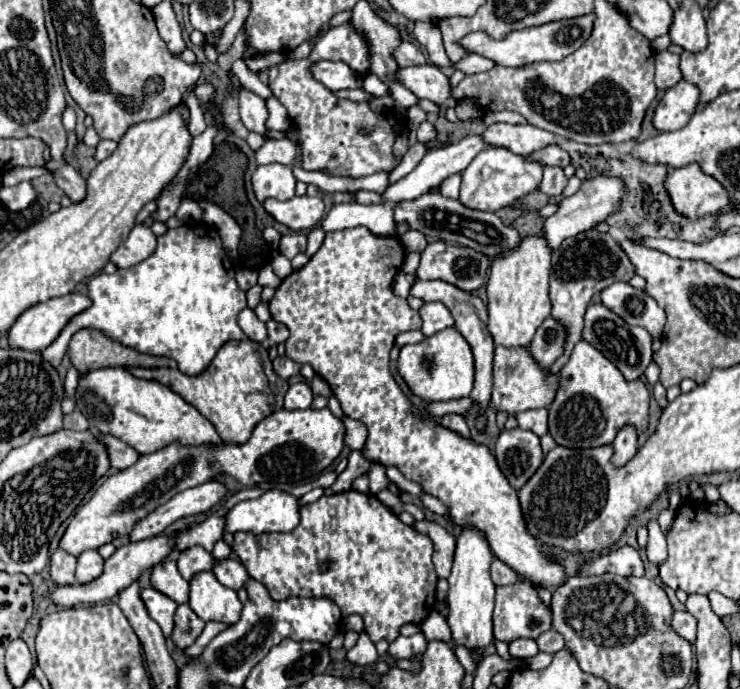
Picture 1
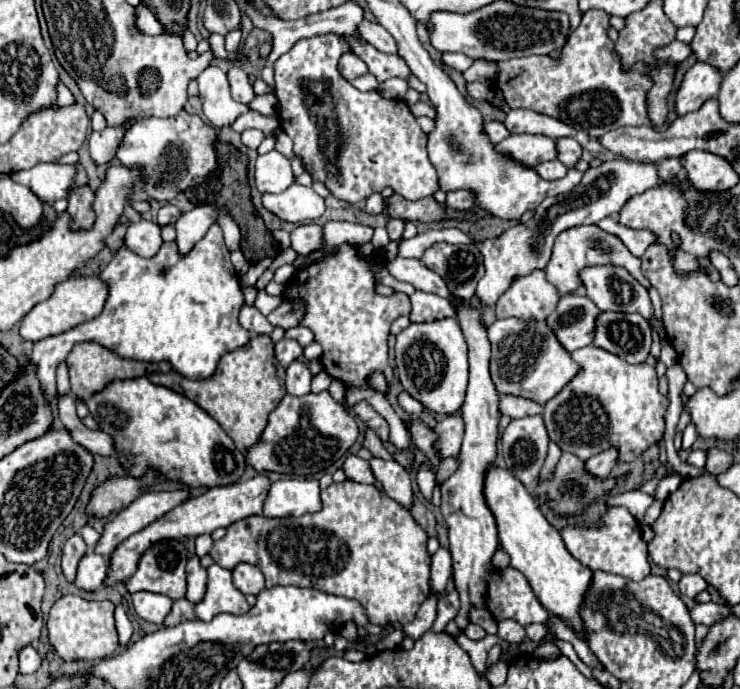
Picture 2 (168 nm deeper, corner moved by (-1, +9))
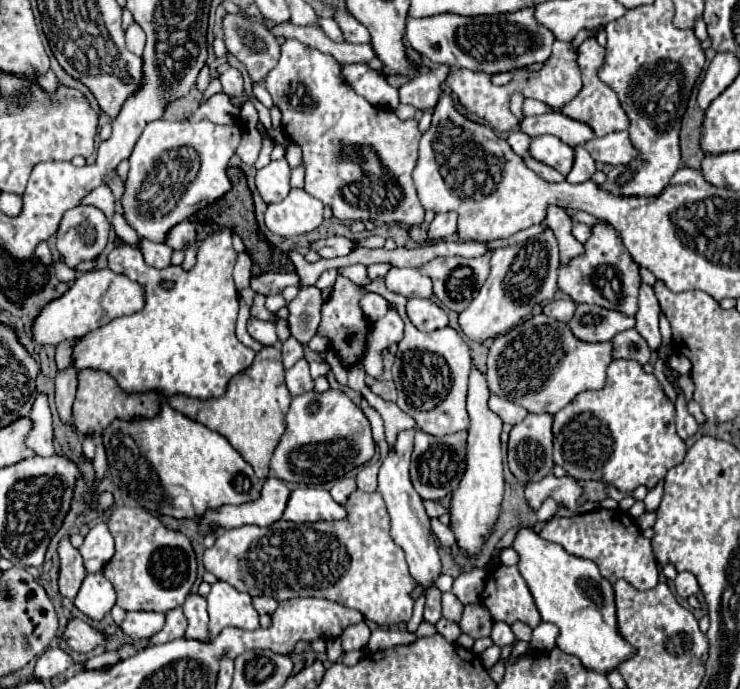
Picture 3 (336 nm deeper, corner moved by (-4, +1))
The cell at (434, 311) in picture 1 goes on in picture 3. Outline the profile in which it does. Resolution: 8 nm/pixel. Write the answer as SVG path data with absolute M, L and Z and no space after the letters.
M410 298L406 304L406 312L408 312L410 322L422 332L432 332L432 330L448 326L446 310L440 308L438 304L434 304L432 300Z

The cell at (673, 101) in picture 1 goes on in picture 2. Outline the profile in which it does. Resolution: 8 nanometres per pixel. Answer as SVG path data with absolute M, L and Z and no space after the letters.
M697 62L693 68L687 70L683 84L677 92L677 114L689 114L693 110L699 110L703 102L709 98L715 98L721 86L721 72L711 66L709 62Z

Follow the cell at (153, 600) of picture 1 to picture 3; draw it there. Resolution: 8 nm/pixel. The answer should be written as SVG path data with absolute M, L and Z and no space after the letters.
M128 612L126 620L122 622L122 630L130 634L134 640L148 640L152 634L160 632L164 628L166 614L162 612Z

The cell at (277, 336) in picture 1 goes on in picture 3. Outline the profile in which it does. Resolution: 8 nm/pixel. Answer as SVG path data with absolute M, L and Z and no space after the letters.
M316 286L300 288L298 296L288 304L288 328L290 334L302 342L308 344L310 338L316 334L320 326L320 306L322 306L322 294Z

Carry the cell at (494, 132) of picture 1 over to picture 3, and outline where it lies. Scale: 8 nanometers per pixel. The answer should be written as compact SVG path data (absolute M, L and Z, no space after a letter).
M548 112L542 116L526 116L520 122L520 130L532 138L542 134L552 134L568 146L582 146L594 138L590 126L584 126L582 122L576 122L560 112Z

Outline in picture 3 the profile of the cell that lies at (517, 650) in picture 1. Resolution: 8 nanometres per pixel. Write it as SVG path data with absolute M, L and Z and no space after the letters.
M494 622L494 628L492 628L492 640L496 646L510 646L516 642L516 636L512 634L512 628L510 624L506 622Z

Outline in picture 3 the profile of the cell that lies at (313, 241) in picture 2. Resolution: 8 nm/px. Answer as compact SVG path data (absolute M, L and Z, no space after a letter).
M330 236L330 238L324 238L324 240L310 242L310 250L318 252L320 258L346 256L352 250L352 240L350 238L342 238L342 236Z

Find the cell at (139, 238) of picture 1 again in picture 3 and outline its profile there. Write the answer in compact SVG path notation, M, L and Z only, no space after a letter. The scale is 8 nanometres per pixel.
M142 238L140 242L140 252L146 260L148 266L154 266L154 268L166 268L170 264L170 256L172 256L172 248L166 246L164 242L152 242L152 240L146 240Z

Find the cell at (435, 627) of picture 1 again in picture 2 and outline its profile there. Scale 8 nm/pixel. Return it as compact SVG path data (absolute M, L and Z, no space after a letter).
M451 590L449 594L445 594L445 596L439 598L437 620L435 620L435 624L433 624L433 630L435 630L435 632L443 632L443 630L445 630L445 624L457 616L459 604L461 604L461 602L459 602L457 590Z

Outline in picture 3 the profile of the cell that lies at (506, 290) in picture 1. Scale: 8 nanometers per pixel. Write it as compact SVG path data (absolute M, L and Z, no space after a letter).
M552 300L542 308L542 312L546 316L550 316L558 322L568 322L568 318L572 318L574 310L576 310L576 302L572 302L572 300Z

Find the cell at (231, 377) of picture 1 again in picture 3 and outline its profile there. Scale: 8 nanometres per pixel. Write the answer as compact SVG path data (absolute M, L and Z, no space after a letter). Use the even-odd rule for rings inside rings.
M264 346L256 354L252 366L248 366L244 372L236 374L228 382L228 388L220 398L198 400L198 398L190 398L184 394L174 394L166 398L166 402L174 410L222 434L240 452L240 456L254 468L258 478L266 478L270 472L268 468L270 456L284 432L282 422L286 418L290 400L292 396L288 388L284 386L284 368L282 368L280 350L274 346ZM260 422L268 422L268 424L260 424Z

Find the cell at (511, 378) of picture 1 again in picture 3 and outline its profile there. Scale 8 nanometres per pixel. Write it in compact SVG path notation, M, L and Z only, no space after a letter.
M536 314L530 320L514 326L510 332L496 336L490 352L488 352L488 386L490 392L508 398L510 402L516 402L524 406L528 412L548 412L556 414L560 408L564 408L576 394L584 390L600 390L606 382L606 366L612 362L612 344L610 342L598 342L588 344L574 338L574 334L568 330L564 322L556 322L544 314Z

